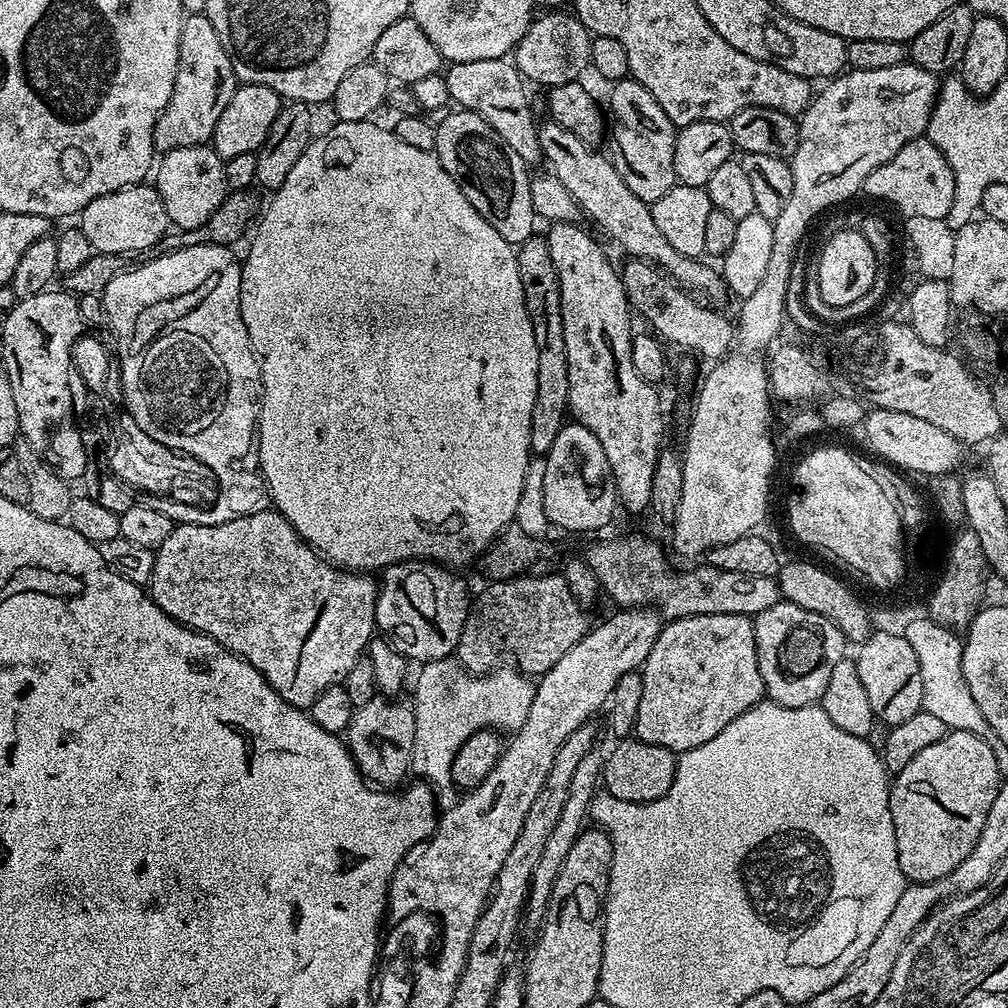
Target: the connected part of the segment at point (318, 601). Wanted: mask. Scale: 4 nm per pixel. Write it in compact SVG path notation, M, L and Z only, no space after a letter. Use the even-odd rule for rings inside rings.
M275 510L210 526L176 524L170 538L155 549L155 554L150 585L152 601L170 619L214 638L214 642L250 662L273 690L295 708L311 709L322 690L341 683L350 666L365 655L377 631L377 581L371 575L329 564Z

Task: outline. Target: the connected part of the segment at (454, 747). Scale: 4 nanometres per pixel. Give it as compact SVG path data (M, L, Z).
M451 659L430 660L416 676L416 725L412 762L420 771L423 783L436 793L441 805L447 806L457 799L452 783L452 759L458 754L462 742L483 728L515 730L526 722L530 702L536 693L533 681L515 667L497 667L483 674L469 674Z

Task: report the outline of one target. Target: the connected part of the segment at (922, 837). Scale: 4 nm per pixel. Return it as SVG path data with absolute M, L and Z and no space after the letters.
M966 730L949 731L934 746L926 746L926 750L914 754L902 771L895 773L890 784L890 818L894 818L894 838L898 846L898 866L902 870L905 881L914 884L934 882L938 878L946 878L962 858L966 858L974 850L978 842L978 834L982 834L982 826L986 826L986 814L990 814L990 805L1000 791L1002 773L994 758L994 750L986 746L978 734L970 734Z

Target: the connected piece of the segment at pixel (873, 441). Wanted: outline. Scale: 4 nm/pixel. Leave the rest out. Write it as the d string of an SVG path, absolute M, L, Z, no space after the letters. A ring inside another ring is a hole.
M873 407L862 421L862 429L868 435L868 444L877 452L881 461L903 470L905 473L921 472L924 478L946 475L957 471L965 449L946 430L938 430L931 422L913 418L910 414L898 414L898 410Z

